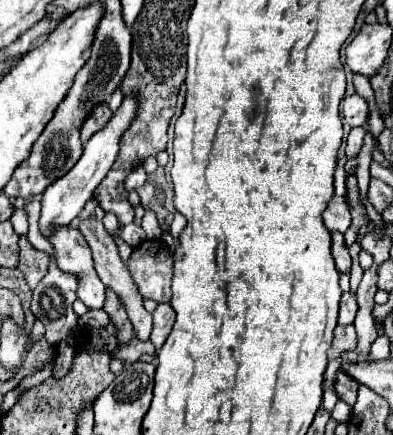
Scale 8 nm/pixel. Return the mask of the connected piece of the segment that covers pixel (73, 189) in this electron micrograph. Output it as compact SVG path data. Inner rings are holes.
M138 93L126 95L122 105L118 107L118 111L106 123L106 127L96 131L88 139L88 143L84 145L84 153L78 159L78 163L62 179L54 181L44 191L44 195L42 195L42 215L40 215L40 231L44 235L50 235L50 225L68 225L68 223L72 223L72 219L80 215L86 201L94 195L94 189L100 185L100 179L106 177L106 173L110 171L110 167L112 167L112 163L118 155L118 143L120 143L126 127L134 121L134 115L136 115L136 109L138 109L138 99L140 99Z

